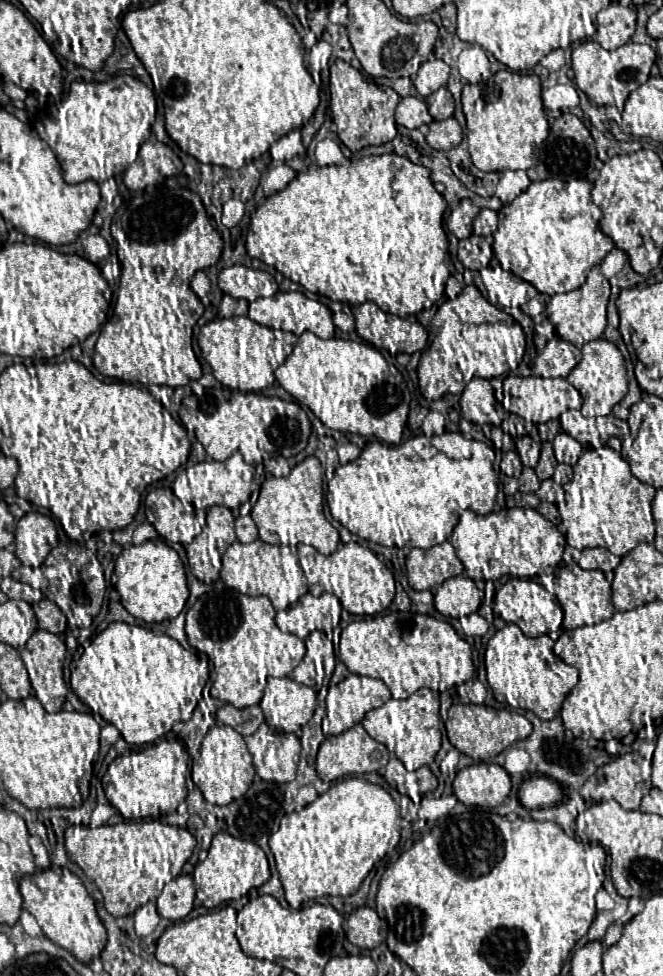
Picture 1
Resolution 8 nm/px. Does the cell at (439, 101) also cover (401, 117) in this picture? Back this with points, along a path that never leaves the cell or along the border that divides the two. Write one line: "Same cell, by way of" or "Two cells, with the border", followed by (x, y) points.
Two cells, with the border (424, 98), (430, 116), (432, 116), (433, 118), (433, 121)

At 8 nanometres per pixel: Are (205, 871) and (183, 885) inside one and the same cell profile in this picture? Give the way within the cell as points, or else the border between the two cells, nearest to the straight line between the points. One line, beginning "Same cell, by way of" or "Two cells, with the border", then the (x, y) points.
Two cells, with the border (193, 876), (196, 885), (195, 899), (197, 902)

